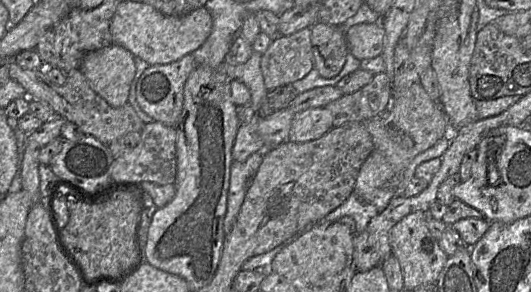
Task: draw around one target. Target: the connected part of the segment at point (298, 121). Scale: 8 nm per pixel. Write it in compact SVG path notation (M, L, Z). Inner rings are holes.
M326 107L309 108L294 116L288 140L307 142L318 139L331 130L333 118Z

